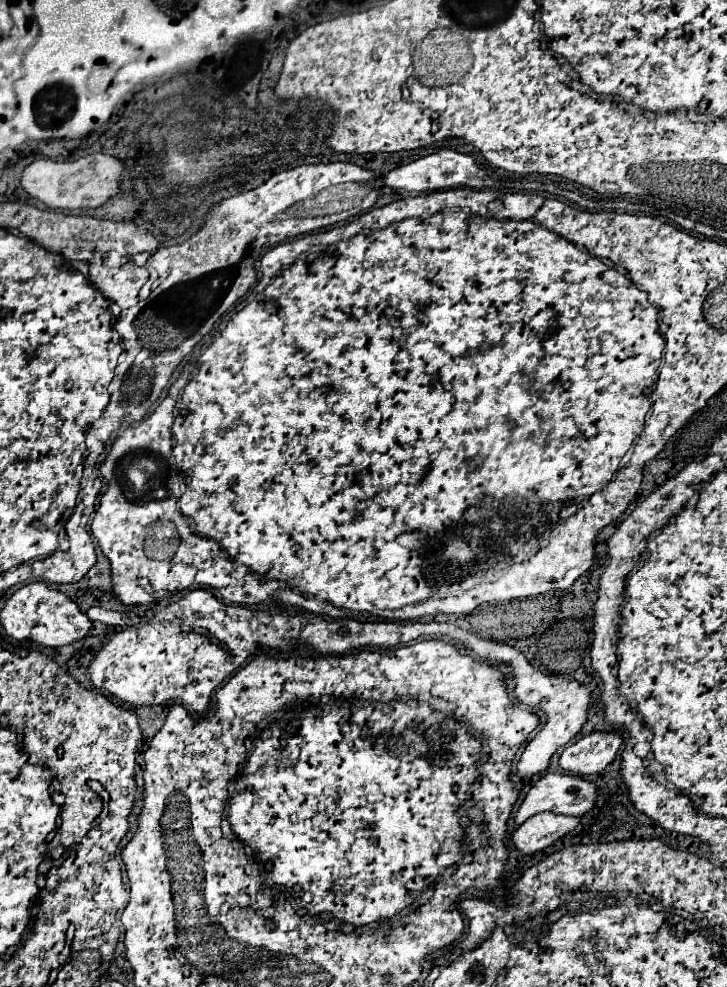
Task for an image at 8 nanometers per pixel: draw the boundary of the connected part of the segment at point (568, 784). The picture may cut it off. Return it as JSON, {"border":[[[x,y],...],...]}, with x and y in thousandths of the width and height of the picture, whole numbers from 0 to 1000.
{"border":[[[750,784],[722,804],[722,811],[714,817],[706,833],[708,833],[708,837],[714,837],[725,829],[730,829],[741,823],[763,823],[763,825],[777,825],[777,827],[802,827],[807,821],[816,819],[816,815],[818,815],[818,794],[813,794],[810,790],[796,788],[796,786],[783,786],[783,784]]]}

